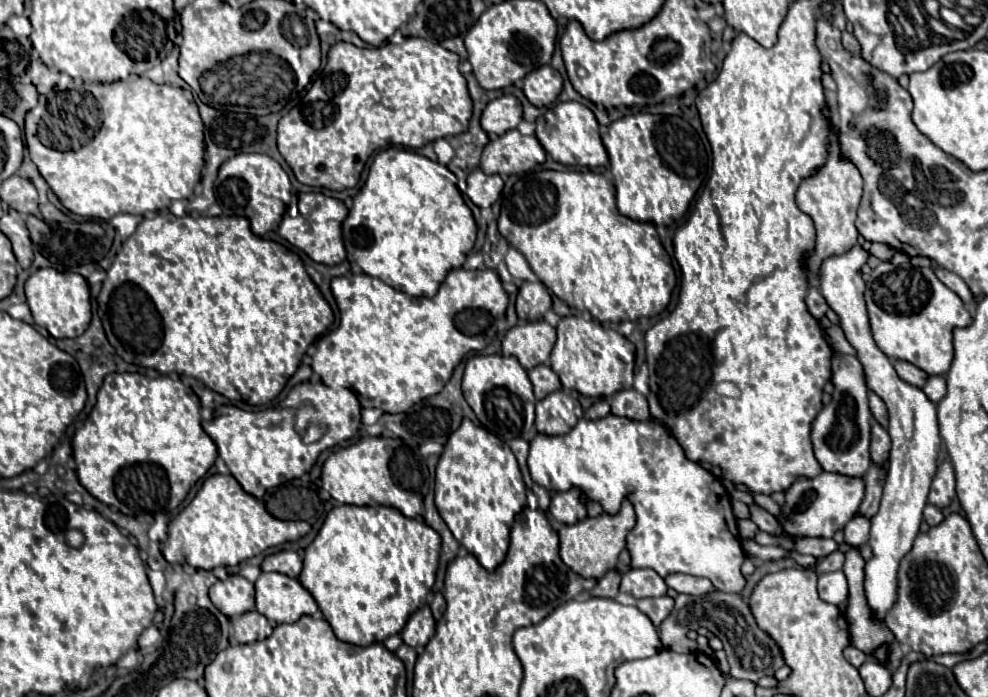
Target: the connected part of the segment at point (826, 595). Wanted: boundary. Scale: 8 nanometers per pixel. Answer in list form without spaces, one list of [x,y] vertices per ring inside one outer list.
[[[842,570],[820,574],[818,576],[818,594],[824,602],[830,602],[834,606],[844,606],[848,600],[848,584],[846,584]]]

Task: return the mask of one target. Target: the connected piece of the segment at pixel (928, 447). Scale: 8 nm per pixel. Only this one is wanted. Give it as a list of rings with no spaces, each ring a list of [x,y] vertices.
[[[854,246],[850,252],[832,256],[824,260],[820,266],[820,294],[826,298],[826,304],[836,312],[840,320],[840,328],[846,334],[846,340],[856,350],[856,356],[864,368],[866,386],[878,394],[890,412],[890,426],[888,434],[892,438],[890,448],[890,470],[884,482],[884,494],[880,502],[880,510],[872,518],[870,528],[870,546],[872,546],[872,560],[866,562],[866,598],[870,608],[874,610],[876,618],[884,618],[888,608],[896,602],[896,572],[898,564],[906,552],[910,552],[914,538],[918,536],[918,528],[922,522],[922,510],[928,504],[930,482],[938,470],[938,456],[942,452],[942,438],[938,432],[938,418],[936,406],[926,398],[926,394],[906,384],[894,370],[892,360],[876,348],[872,338],[868,310],[864,302],[864,280],[860,276],[862,264],[866,264],[868,252],[860,246]]]

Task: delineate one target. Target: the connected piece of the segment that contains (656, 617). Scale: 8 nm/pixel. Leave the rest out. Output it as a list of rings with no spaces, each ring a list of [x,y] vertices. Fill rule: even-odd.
[[[660,596],[660,598],[640,598],[636,602],[636,606],[652,620],[652,624],[656,628],[660,628],[660,624],[670,616],[674,600],[668,596]]]

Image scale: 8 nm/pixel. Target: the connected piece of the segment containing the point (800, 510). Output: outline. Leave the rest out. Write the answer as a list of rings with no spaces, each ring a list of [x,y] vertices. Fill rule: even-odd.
[[[820,472],[810,478],[796,478],[796,482],[786,490],[784,506],[780,506],[780,516],[776,516],[782,532],[790,538],[832,538],[846,522],[858,512],[860,500],[864,498],[864,482],[852,480],[848,476]]]

